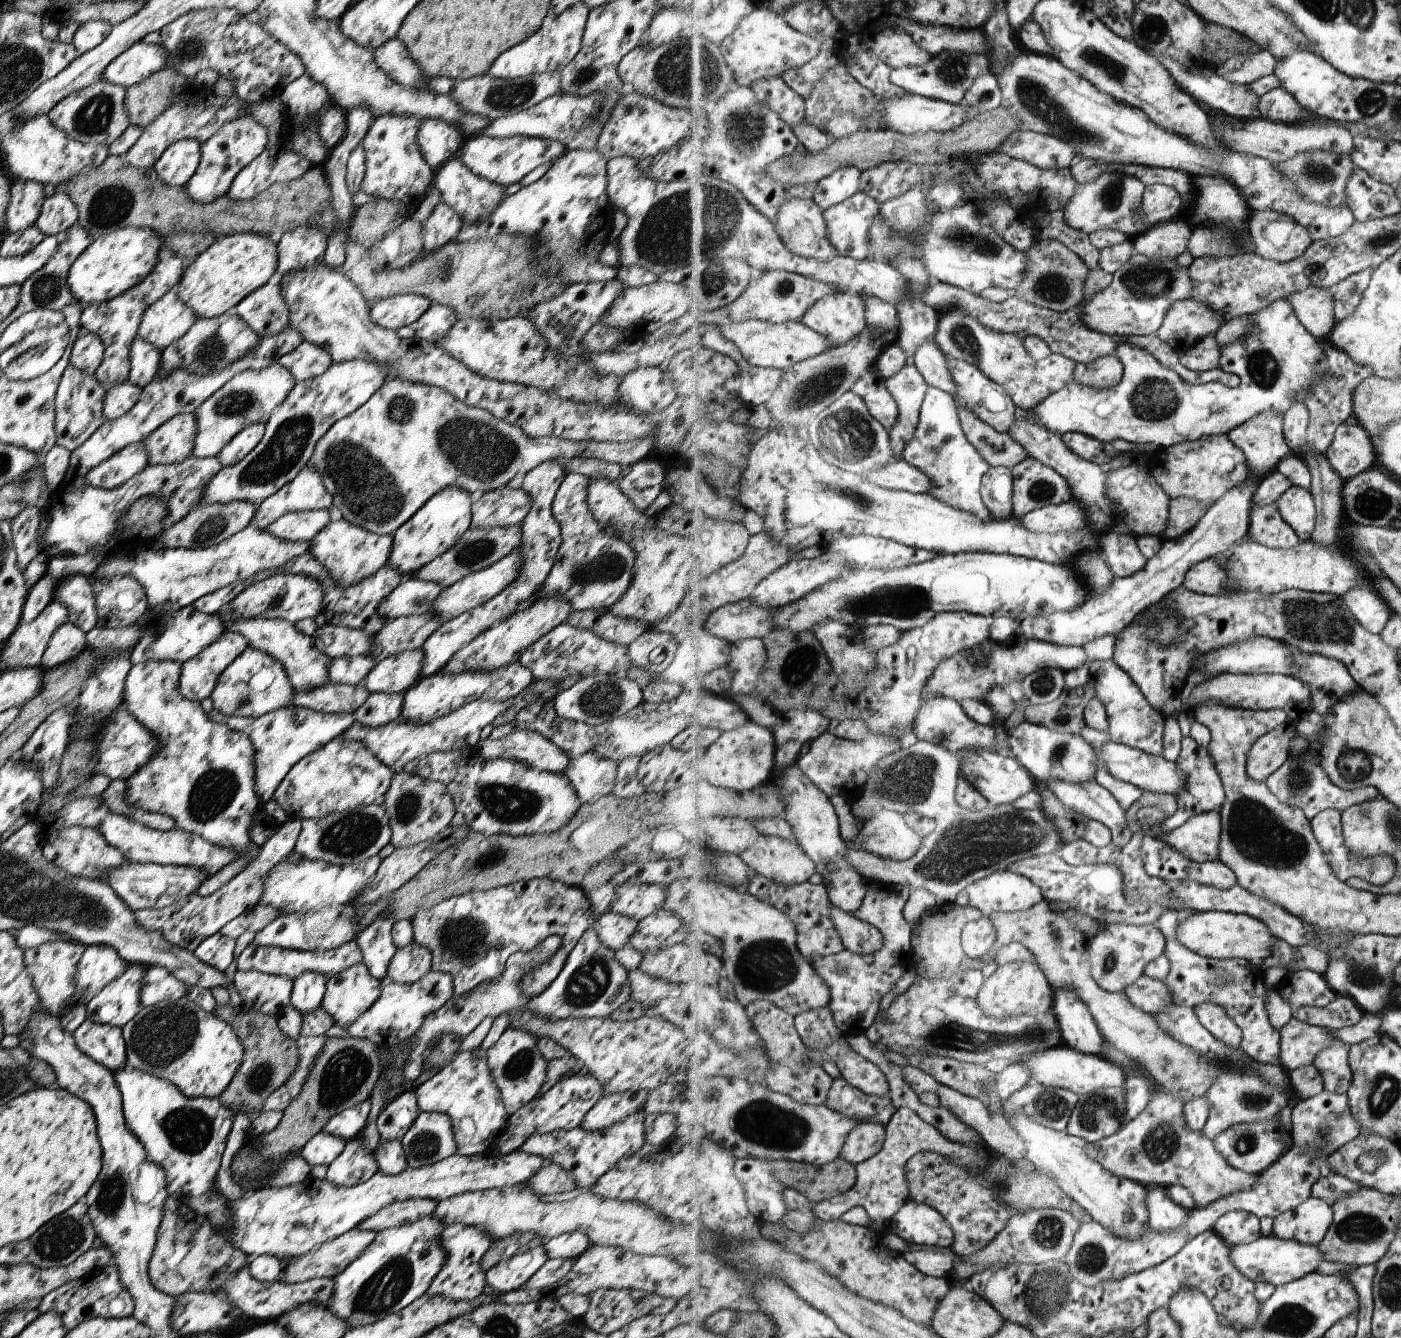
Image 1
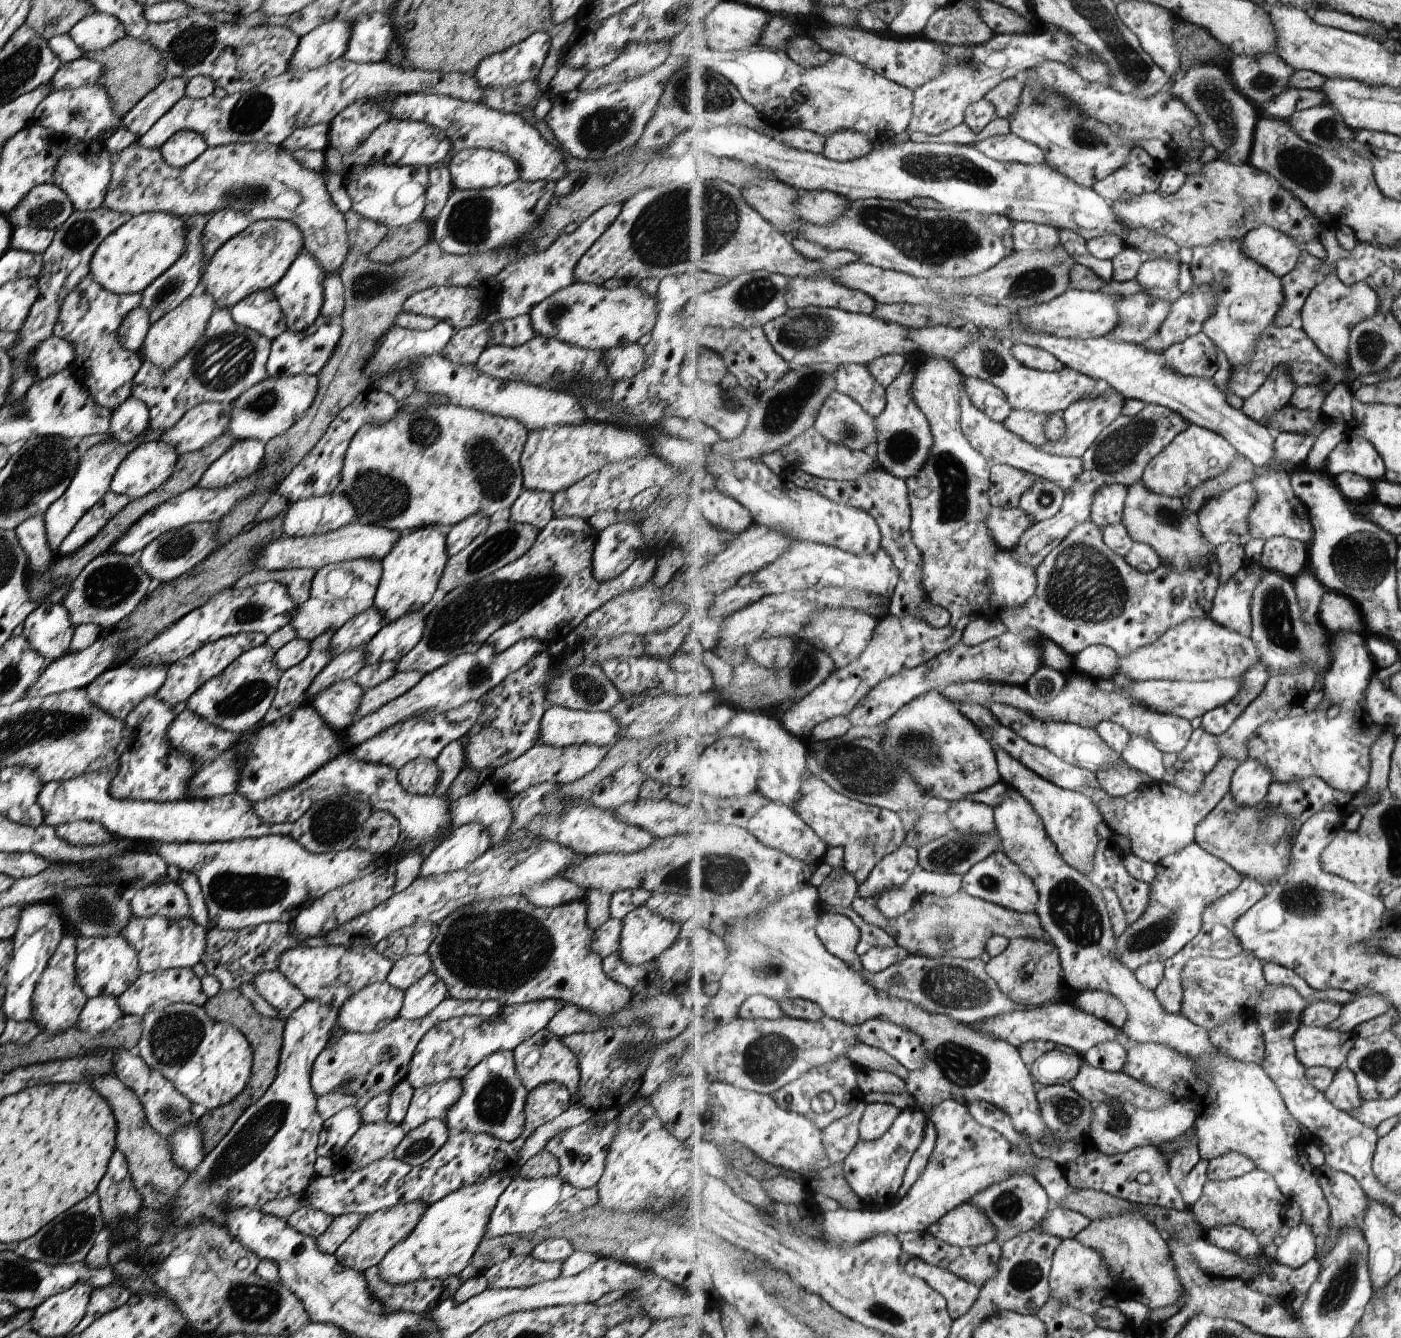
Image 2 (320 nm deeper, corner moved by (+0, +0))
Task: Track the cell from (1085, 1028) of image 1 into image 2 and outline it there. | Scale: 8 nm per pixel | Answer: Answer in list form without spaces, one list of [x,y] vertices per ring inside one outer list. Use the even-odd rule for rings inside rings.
[[[1113,1041],[1094,1046],[1083,1057],[1091,1066],[1105,1069],[1107,1072],[1125,1073],[1128,1053],[1118,1042]]]

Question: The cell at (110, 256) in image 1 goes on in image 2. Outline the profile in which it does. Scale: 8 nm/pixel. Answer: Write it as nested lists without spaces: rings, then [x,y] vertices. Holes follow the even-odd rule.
[[[166,212],[132,215],[110,232],[96,248],[90,260],[94,281],[115,294],[140,293],[165,272],[186,249],[186,230],[182,217]]]

